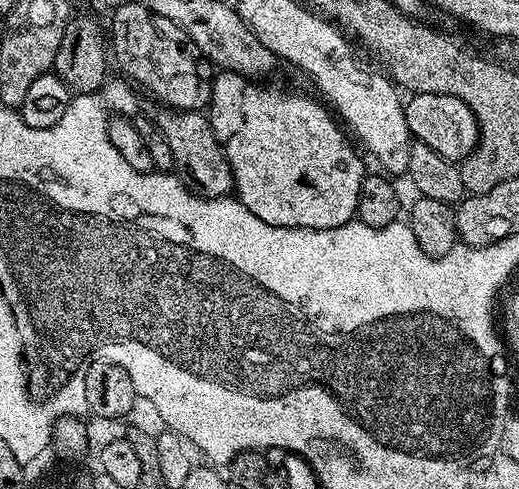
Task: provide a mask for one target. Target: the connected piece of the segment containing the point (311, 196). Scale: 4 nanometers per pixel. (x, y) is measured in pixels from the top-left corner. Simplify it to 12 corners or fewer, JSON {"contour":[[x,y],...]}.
{"contour":[[222,69],[208,118],[233,194],[277,227],[336,229],[368,174],[306,95]]}

